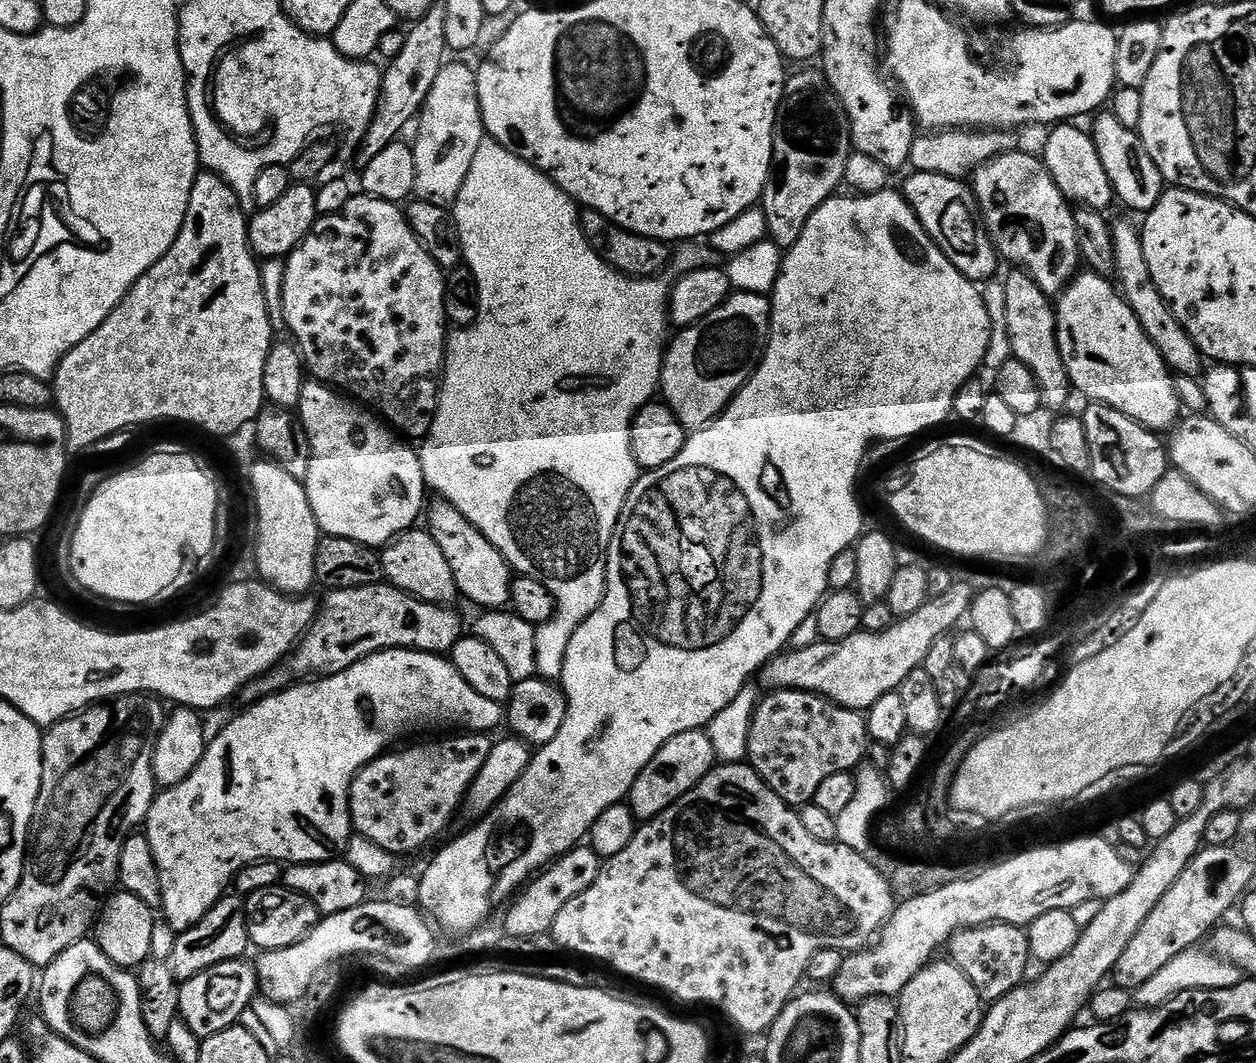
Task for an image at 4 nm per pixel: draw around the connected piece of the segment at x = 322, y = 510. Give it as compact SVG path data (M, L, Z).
M309 379L302 386L298 419L308 435L310 456L310 470L302 483L308 491L310 510L324 536L350 538L368 548L380 550L403 532L409 531L419 516L421 519L426 508L426 485L420 453L411 443L401 439L371 411L365 410L347 395L320 383L319 380Z

